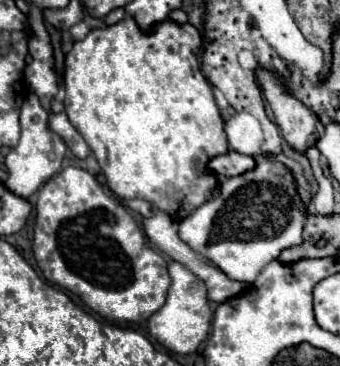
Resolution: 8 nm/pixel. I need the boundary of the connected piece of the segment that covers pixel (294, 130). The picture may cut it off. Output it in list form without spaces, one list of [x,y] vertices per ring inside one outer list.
[[[259,67],[257,79],[263,87],[267,103],[273,109],[273,117],[283,139],[291,145],[291,149],[305,155],[307,149],[315,145],[315,137],[319,137],[319,119],[279,83],[275,73]]]

